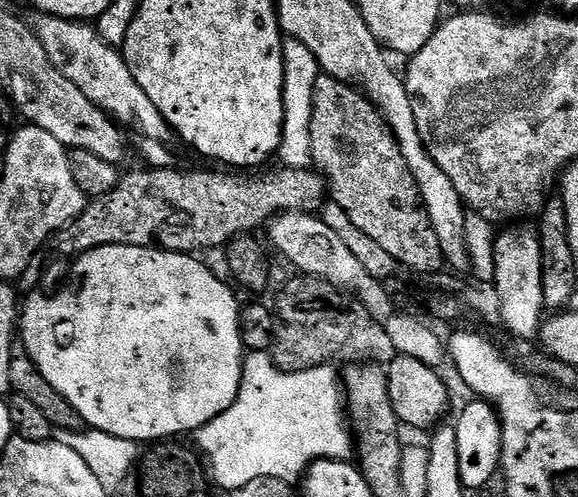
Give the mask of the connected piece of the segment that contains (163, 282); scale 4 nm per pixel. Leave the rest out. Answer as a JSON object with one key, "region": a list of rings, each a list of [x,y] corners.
{"region":[[[107,244],[82,253],[75,257],[71,264],[72,273],[69,274],[68,281],[61,286],[60,292],[47,296],[44,290],[37,290],[23,301],[18,328],[22,333],[22,343],[28,357],[36,363],[42,378],[46,378],[46,382],[50,382],[50,386],[54,386],[54,390],[58,390],[58,394],[62,394],[62,398],[66,398],[66,402],[70,402],[70,406],[78,410],[89,429],[114,434],[114,438],[126,438],[137,442],[164,442],[169,438],[180,438],[183,432],[195,434],[202,426],[230,410],[230,406],[238,398],[244,373],[246,349],[240,337],[242,304],[241,301],[236,301],[235,294],[200,261],[200,258],[182,252],[166,252],[162,248]]]}

